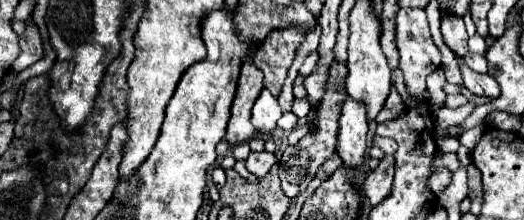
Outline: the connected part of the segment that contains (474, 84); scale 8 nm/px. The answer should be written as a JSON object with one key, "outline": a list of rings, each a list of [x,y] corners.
{"outline":[[[456,56],[462,78],[464,78],[464,86],[476,94],[476,96],[490,96],[490,98],[498,98],[500,96],[500,88],[498,82],[494,80],[494,76],[490,74],[478,74],[470,68],[466,68],[466,64],[462,64],[462,56]]]}

